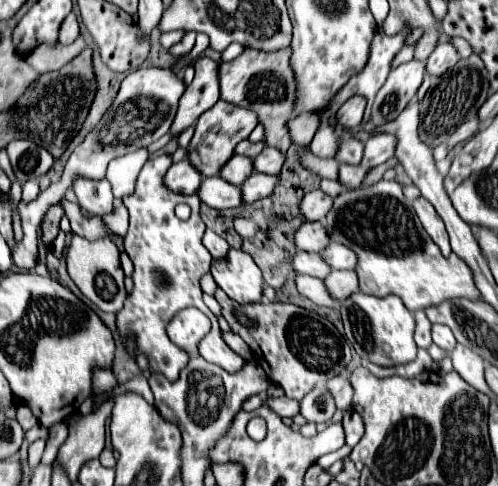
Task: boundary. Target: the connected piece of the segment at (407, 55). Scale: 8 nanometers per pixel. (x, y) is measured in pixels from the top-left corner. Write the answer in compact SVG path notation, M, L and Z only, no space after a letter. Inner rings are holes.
M415 44L413 45L405 45L398 55L394 58L394 61L392 62L391 68L394 69L398 67L402 63L406 63L408 61L411 61L414 57L414 50L415 50Z

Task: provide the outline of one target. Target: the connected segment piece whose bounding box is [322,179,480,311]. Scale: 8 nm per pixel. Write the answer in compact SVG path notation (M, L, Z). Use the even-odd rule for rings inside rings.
M380 179L374 185L344 189L334 197L328 219L324 217L322 223L332 241L344 243L358 255L354 271L360 291L366 295L398 295L410 311L438 305L452 297L480 299L466 263L454 253L448 259L442 257L440 249L424 231L412 201L404 197L402 185L396 181Z

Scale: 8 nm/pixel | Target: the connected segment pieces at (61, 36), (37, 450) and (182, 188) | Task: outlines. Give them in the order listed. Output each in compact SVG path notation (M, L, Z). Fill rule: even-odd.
M70 13L62 25L60 25L60 33L58 33L58 41L64 43L64 45L70 45L80 33L80 27L78 27L78 21L76 21L76 15Z
M36 439L34 443L30 443L30 449L28 449L30 467L34 467L42 459L42 451L44 451L44 439Z
M184 159L180 163L174 163L164 179L166 187L170 187L170 191L174 193L182 193L182 195L192 195L198 191L200 183L202 183L202 175Z

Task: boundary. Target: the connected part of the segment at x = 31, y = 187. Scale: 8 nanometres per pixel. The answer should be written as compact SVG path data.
M28 181L28 183L24 183L24 189L22 189L22 201L30 203L30 201L34 201L38 197L38 193L40 193L38 183L36 181Z

